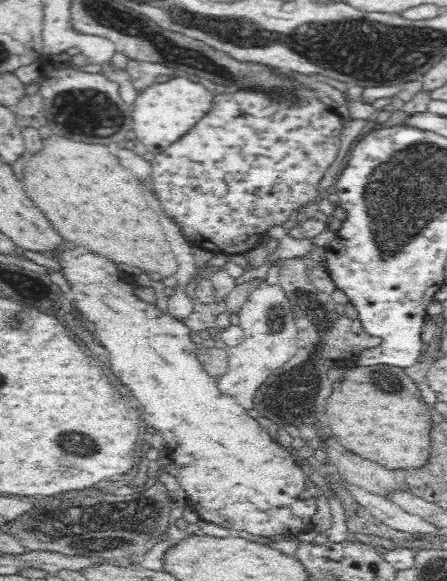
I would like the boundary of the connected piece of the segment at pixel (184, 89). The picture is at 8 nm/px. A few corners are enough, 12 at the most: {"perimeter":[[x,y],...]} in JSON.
{"perimeter":[[171,79],[135,101],[132,129],[151,153],[213,109],[207,87]]}

